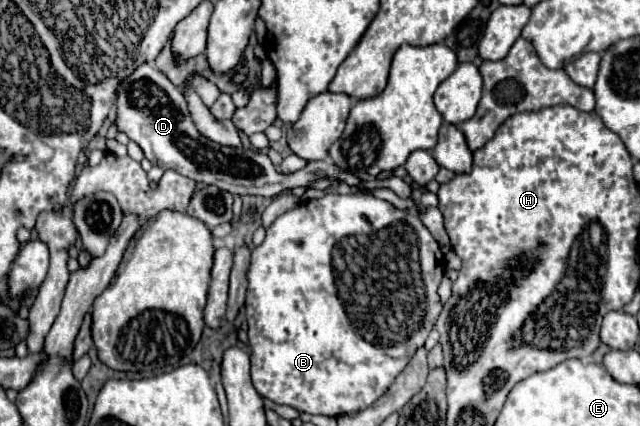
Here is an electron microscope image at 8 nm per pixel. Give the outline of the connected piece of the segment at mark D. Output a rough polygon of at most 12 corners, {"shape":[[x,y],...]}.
{"shape":[[152,64],[120,82],[114,124],[154,166],[230,194],[274,198],[356,174],[270,158],[198,134],[184,94]]}

